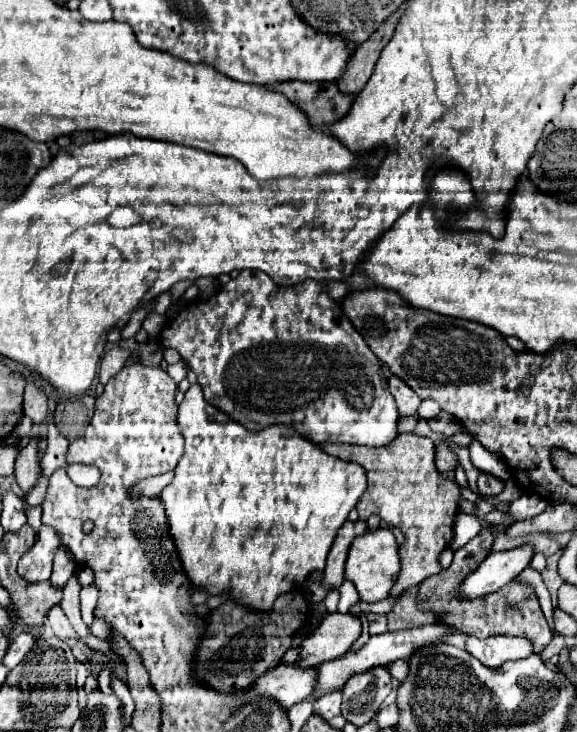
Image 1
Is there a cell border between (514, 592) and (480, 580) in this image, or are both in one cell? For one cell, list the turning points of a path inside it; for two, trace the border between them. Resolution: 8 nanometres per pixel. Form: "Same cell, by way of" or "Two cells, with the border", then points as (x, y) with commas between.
Two cells, with the border (461, 600), (473, 600), (490, 595), (502, 589), (507, 583), (515, 580)

